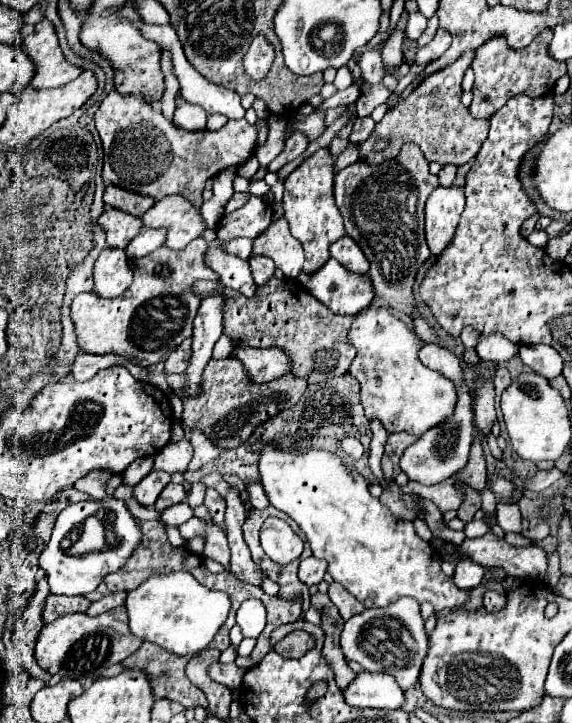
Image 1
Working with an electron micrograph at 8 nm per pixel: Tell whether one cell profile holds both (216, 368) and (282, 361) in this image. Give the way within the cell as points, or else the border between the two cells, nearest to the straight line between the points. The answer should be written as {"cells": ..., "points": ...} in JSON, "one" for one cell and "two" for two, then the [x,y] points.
{"cells":"two","points":[[232,356],[241,360],[243,369],[245,369],[247,375],[255,383],[268,383],[275,379],[280,379],[283,375],[291,372]]}

